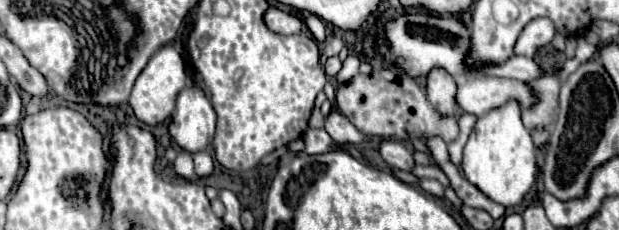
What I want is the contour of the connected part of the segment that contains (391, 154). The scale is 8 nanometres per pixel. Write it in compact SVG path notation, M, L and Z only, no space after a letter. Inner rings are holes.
M383 140L379 152L391 168L399 168L399 170L405 170L405 172L411 172L415 168L413 152L399 140Z

